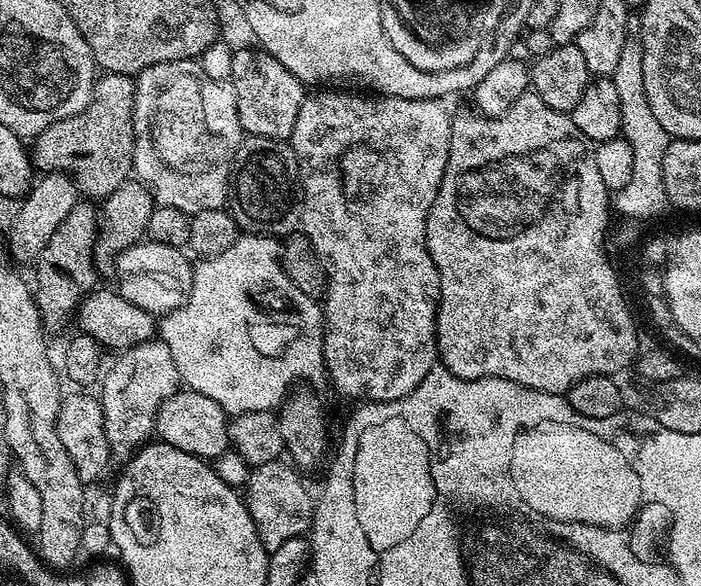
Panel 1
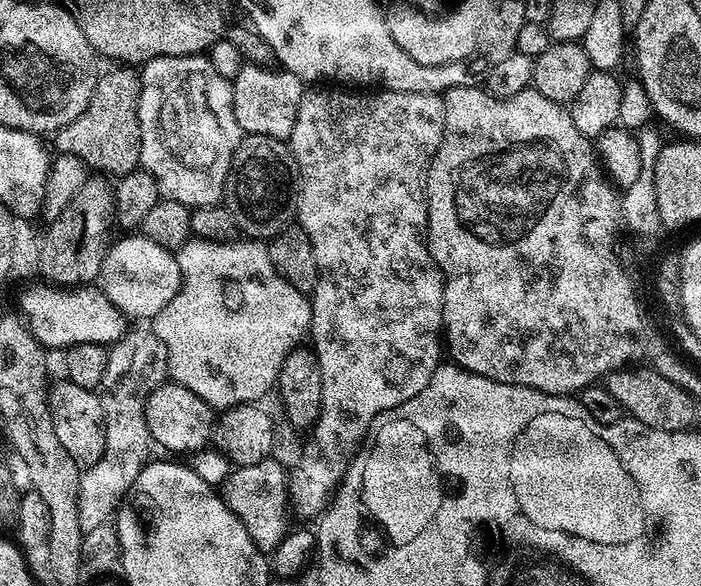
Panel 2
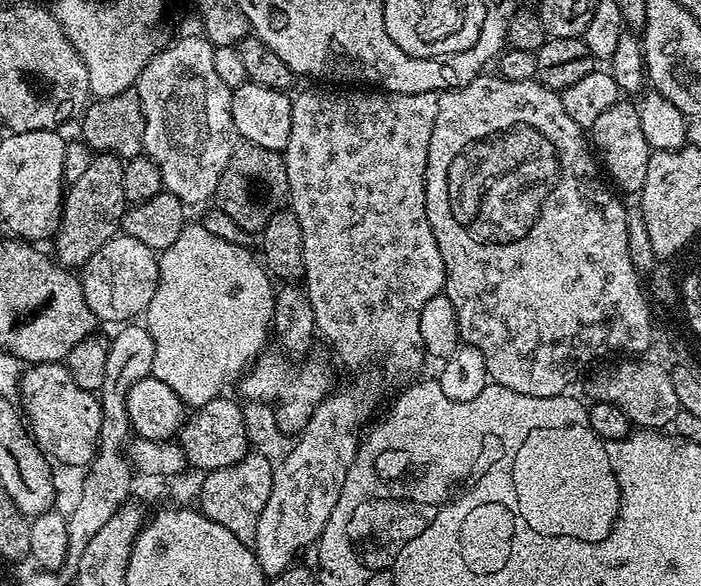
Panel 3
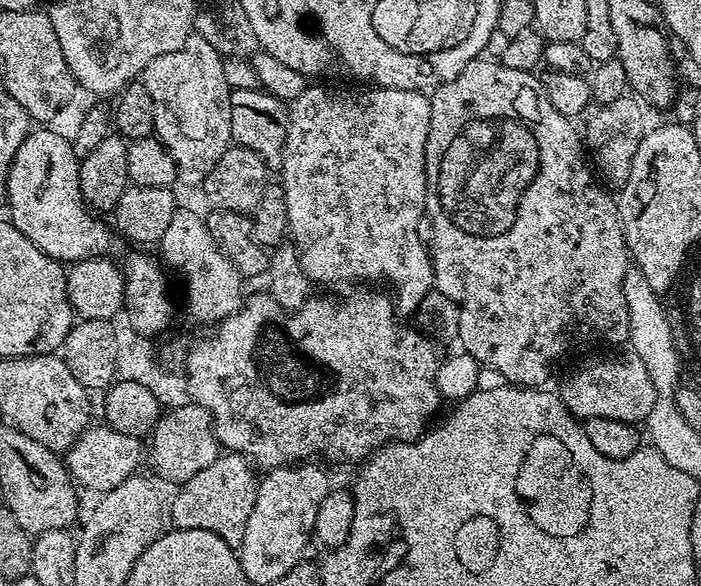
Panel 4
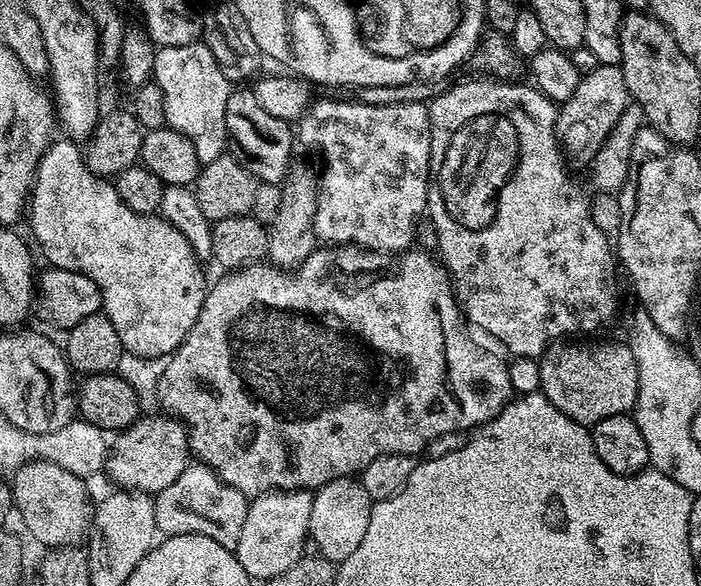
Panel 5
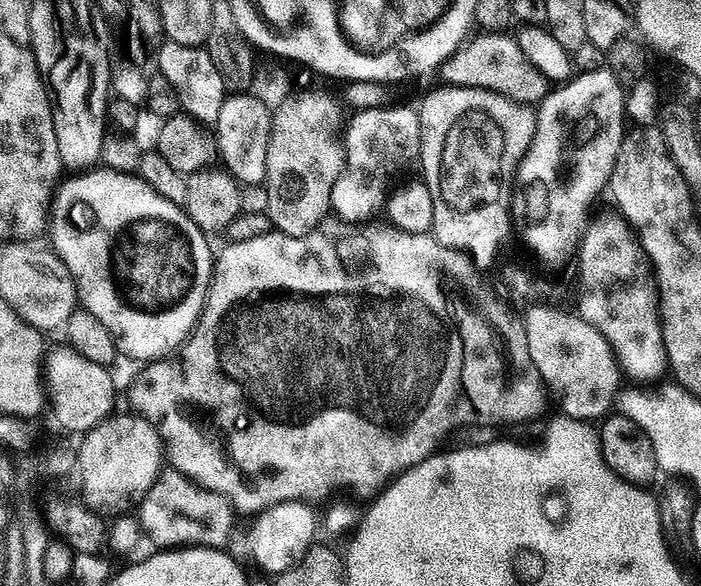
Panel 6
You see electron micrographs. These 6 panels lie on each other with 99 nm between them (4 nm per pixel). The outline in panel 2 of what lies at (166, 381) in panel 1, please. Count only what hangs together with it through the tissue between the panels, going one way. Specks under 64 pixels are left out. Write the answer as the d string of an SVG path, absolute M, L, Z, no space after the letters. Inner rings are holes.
M140 326L137 332L125 331L124 335L107 349L106 370L98 387L102 402L102 418L106 446L98 462L87 465L80 473L80 489L76 503L76 521L83 533L95 527L107 525L115 517L124 496L134 486L138 474L149 463L148 447L154 441L146 426L146 402L148 395L158 385L169 379L166 346L155 332ZM145 328L145 329L144 329Z

